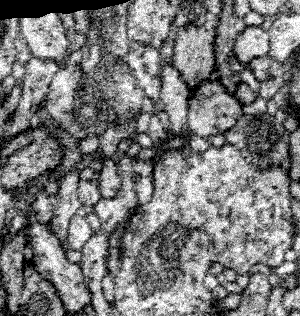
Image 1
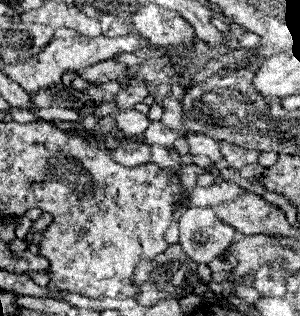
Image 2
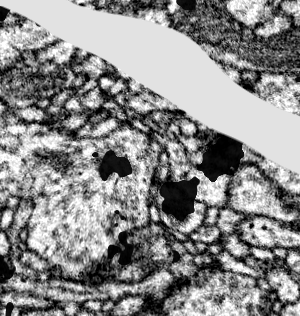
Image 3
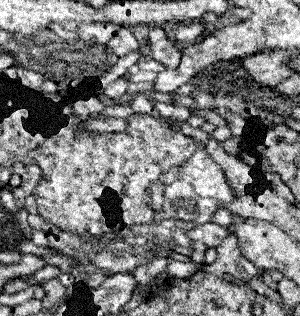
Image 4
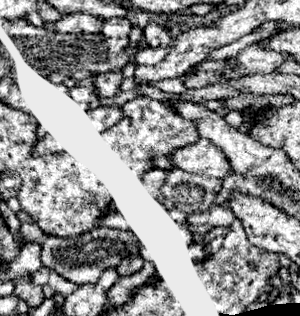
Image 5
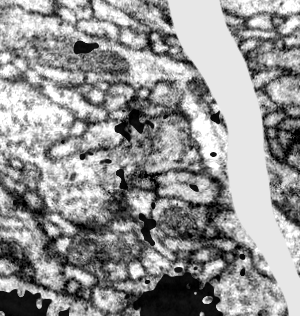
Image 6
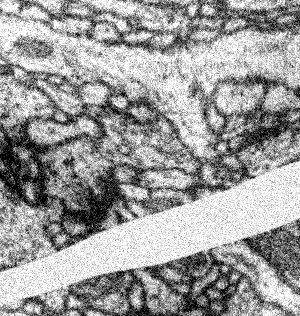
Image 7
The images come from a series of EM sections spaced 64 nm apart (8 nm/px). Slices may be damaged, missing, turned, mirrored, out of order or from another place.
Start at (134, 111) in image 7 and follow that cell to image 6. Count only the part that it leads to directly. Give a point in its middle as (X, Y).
(160, 96)

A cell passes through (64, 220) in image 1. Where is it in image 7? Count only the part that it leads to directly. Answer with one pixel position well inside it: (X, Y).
(67, 25)

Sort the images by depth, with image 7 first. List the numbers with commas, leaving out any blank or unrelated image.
7, 6, 5, 4, 3, 2, 1

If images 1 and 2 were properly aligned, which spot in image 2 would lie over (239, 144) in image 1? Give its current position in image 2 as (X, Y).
(171, 255)

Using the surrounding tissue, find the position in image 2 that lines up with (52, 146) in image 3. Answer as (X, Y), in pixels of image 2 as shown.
(76, 165)

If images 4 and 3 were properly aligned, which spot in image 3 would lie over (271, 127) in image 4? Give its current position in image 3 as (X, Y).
(256, 72)

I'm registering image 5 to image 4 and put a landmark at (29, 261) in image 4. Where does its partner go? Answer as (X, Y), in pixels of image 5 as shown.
(10, 269)

